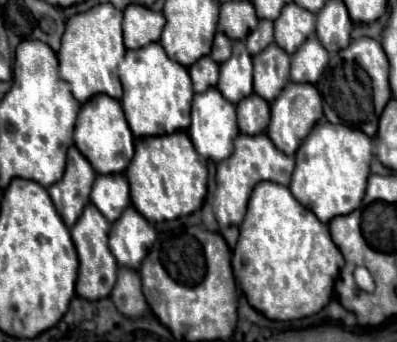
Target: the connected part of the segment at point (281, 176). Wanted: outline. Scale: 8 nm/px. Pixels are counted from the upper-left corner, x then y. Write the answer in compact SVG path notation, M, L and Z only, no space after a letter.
M265 133L259 135L239 135L235 139L235 151L229 159L217 165L217 191L213 201L213 213L217 223L225 229L231 225L241 225L247 209L247 199L253 187L261 181L275 181L281 185L289 185L295 169L295 159L283 155Z

